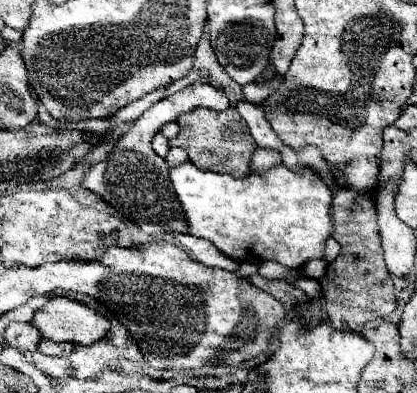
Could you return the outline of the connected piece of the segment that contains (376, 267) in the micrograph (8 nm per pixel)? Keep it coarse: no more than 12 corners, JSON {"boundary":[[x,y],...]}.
{"boundary":[[341,187],[341,253],[319,283],[331,325],[357,331],[397,307],[373,197]]}

